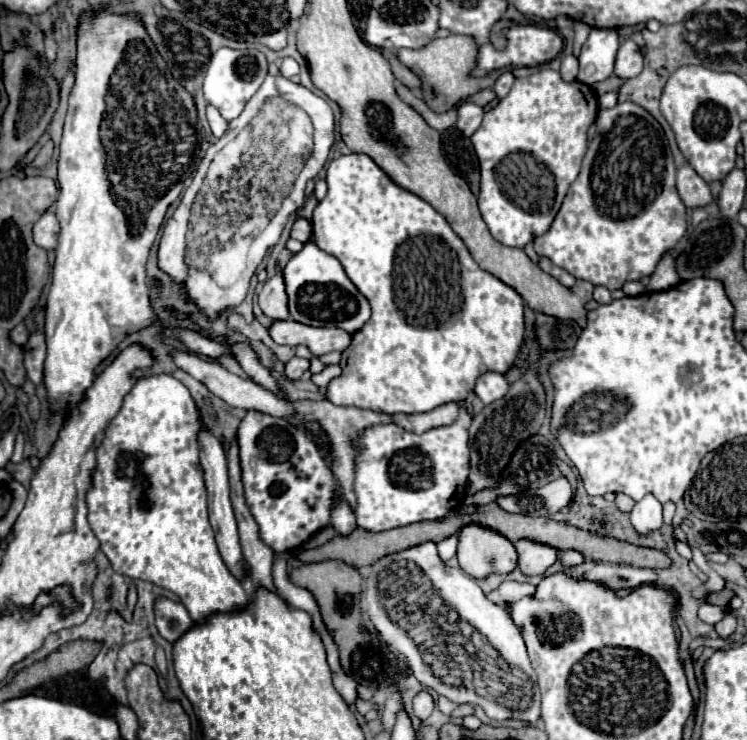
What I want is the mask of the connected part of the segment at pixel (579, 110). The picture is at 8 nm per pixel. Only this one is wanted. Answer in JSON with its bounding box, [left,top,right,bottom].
[471,69,597,247]

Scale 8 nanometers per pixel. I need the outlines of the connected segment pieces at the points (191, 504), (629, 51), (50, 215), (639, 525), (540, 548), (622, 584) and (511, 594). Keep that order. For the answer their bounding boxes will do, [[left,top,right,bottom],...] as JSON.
[[87,375,251,623],[615,39,643,79],[33,211,59,249],[631,495,663,535],[515,541,557,575],[583,563,657,589],[487,581,535,605]]

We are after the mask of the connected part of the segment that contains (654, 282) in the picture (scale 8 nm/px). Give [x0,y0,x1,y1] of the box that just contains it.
[647,251,679,291]

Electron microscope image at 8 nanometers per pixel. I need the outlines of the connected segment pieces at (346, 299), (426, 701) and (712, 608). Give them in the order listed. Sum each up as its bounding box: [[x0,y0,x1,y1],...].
[[283,241,371,333],[413,692,434,721],[699,603,727,623]]

